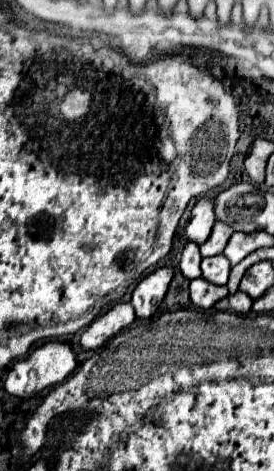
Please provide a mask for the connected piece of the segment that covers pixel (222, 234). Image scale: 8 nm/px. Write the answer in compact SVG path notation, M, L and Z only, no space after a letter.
M217 221L213 231L211 231L211 235L209 235L209 239L201 245L201 255L203 257L211 257L211 255L223 253L223 249L227 247L231 235L233 235L233 229L229 225Z

